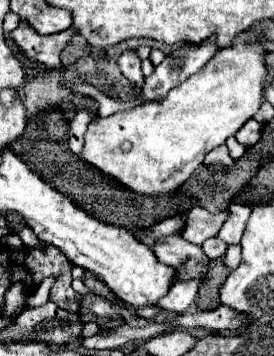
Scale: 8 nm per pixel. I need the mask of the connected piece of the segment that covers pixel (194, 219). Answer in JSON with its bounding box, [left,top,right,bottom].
[182,206,228,244]

